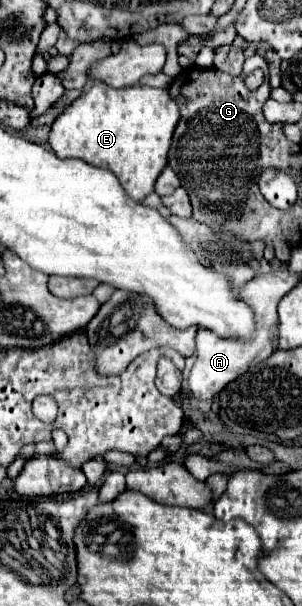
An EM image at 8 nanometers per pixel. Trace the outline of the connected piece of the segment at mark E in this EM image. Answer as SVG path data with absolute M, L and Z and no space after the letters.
M94 81L94 85L88 87L74 103L70 103L70 107L66 107L66 111L54 121L48 143L52 145L54 153L60 159L74 157L74 159L82 159L90 165L112 171L118 177L124 191L132 199L142 201L148 193L154 191L154 183L168 163L168 149L172 143L172 135L174 135L178 117L180 117L178 105L174 103L174 99L168 95L166 89L154 89L148 85L114 89L102 81Z

